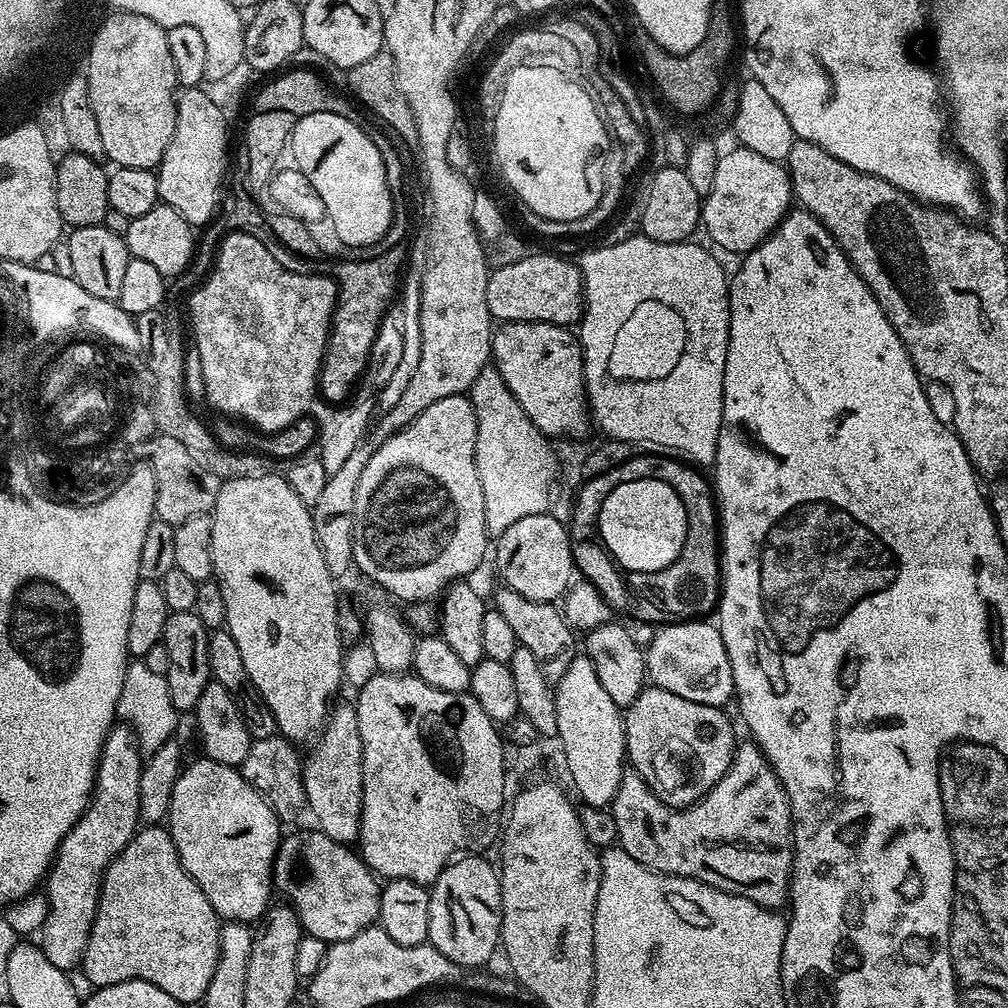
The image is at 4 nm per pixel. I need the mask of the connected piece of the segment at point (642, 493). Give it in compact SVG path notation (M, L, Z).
M644 480L644 484L624 484L624 488L614 488L606 494L606 502L602 502L604 511L604 527L600 529L601 537L611 553L620 556L628 568L663 568L682 551L680 540L684 540L684 512L680 509L680 500L664 488L664 484L651 484Z

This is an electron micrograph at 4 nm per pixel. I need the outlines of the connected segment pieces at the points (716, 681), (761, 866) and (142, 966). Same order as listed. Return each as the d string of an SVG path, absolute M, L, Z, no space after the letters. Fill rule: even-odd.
M695 618L683 622L668 622L653 634L653 640L646 646L647 679L662 690L670 690L670 694L678 694L678 698L690 698L690 702L702 702L706 706L719 708L733 699L734 670L730 670L730 658L726 654L726 646L722 642L722 634L715 623L704 624L703 619Z
M754 742L747 743L737 743L736 757L733 758L732 765L728 767L723 778L701 800L696 801L694 804L689 804L686 808L672 808L666 802L662 802L650 791L648 784L636 771L628 770L625 771L624 776L620 779L618 794L614 794L610 811L616 823L618 846L622 850L626 850L626 854L630 854L630 858L634 858L634 862L638 862L655 872L663 872L665 876L685 876L691 880L697 880L703 884L714 886L723 892L729 892L742 898L750 898L754 903L763 908L780 910L783 909L783 904L785 907L790 900L790 885L792 883L792 811L790 810L790 802L788 801L786 790L780 785L780 777L777 776L774 769L770 766L770 762L764 756L764 751Z
M141 827L133 836L132 841L112 859L110 866L104 871L104 880L100 883L100 905L96 907L94 926L90 930L90 938L86 942L86 950L82 961L84 976L92 983L91 987L93 989L114 986L118 982L126 982L127 980L145 980L154 986L158 986L158 990L166 990L166 994L170 994L170 998L174 998L181 1006L188 1006L188 1004L194 1003L195 1000L196 1003L203 1001L206 990L210 986L210 978L214 978L214 970L218 966L221 927L222 921L216 915L214 906L210 906L210 902L206 898L206 894L202 894L198 882L194 882L194 878L190 878L190 874L186 874L186 870L176 853L172 835L168 833L167 827Z

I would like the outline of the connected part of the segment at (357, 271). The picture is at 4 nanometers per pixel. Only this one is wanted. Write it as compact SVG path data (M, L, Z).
M403 247L385 248L373 260L348 260L330 269L336 282L336 308L332 311L332 326L328 333L328 349L320 363L318 392L332 406L347 401L353 395L360 375L367 373L372 359L374 338L385 323L388 307L393 307L401 283L400 267L404 264Z

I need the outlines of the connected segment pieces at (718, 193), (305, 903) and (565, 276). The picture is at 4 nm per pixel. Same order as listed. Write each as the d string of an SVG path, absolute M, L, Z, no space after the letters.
M733 147L733 152L725 151L718 162L718 170L714 174L714 186L710 194L702 200L702 228L720 248L728 252L747 254L755 250L767 236L774 231L780 221L788 215L794 204L792 179L783 163L762 158L762 154L754 154L754 150Z
M311 830L312 832L296 832L293 836L285 835L280 842L280 848L276 852L276 861L272 867L272 883L275 891L280 892L281 897L286 898L287 903L295 908L297 914L300 916L301 929L307 935L314 938L322 938L325 942L335 942L337 940L345 940L346 938L354 938L354 934L358 934L362 930L373 927L380 919L380 889L382 887L381 881L378 879L375 872L364 863L363 859L349 845L339 844L334 842L334 838L330 838L327 834L319 830Z
M540 252L537 256L524 256L521 260L512 260L509 264L504 264L501 268L493 267L488 277L488 285L486 286L486 306L490 310L493 321L507 322L510 324L517 324L518 322L542 322L543 324L562 324L565 326L572 326L579 321L580 317L584 315L584 279L580 273L579 267L575 263L572 264L568 260L563 260L560 256L547 256L546 253Z

